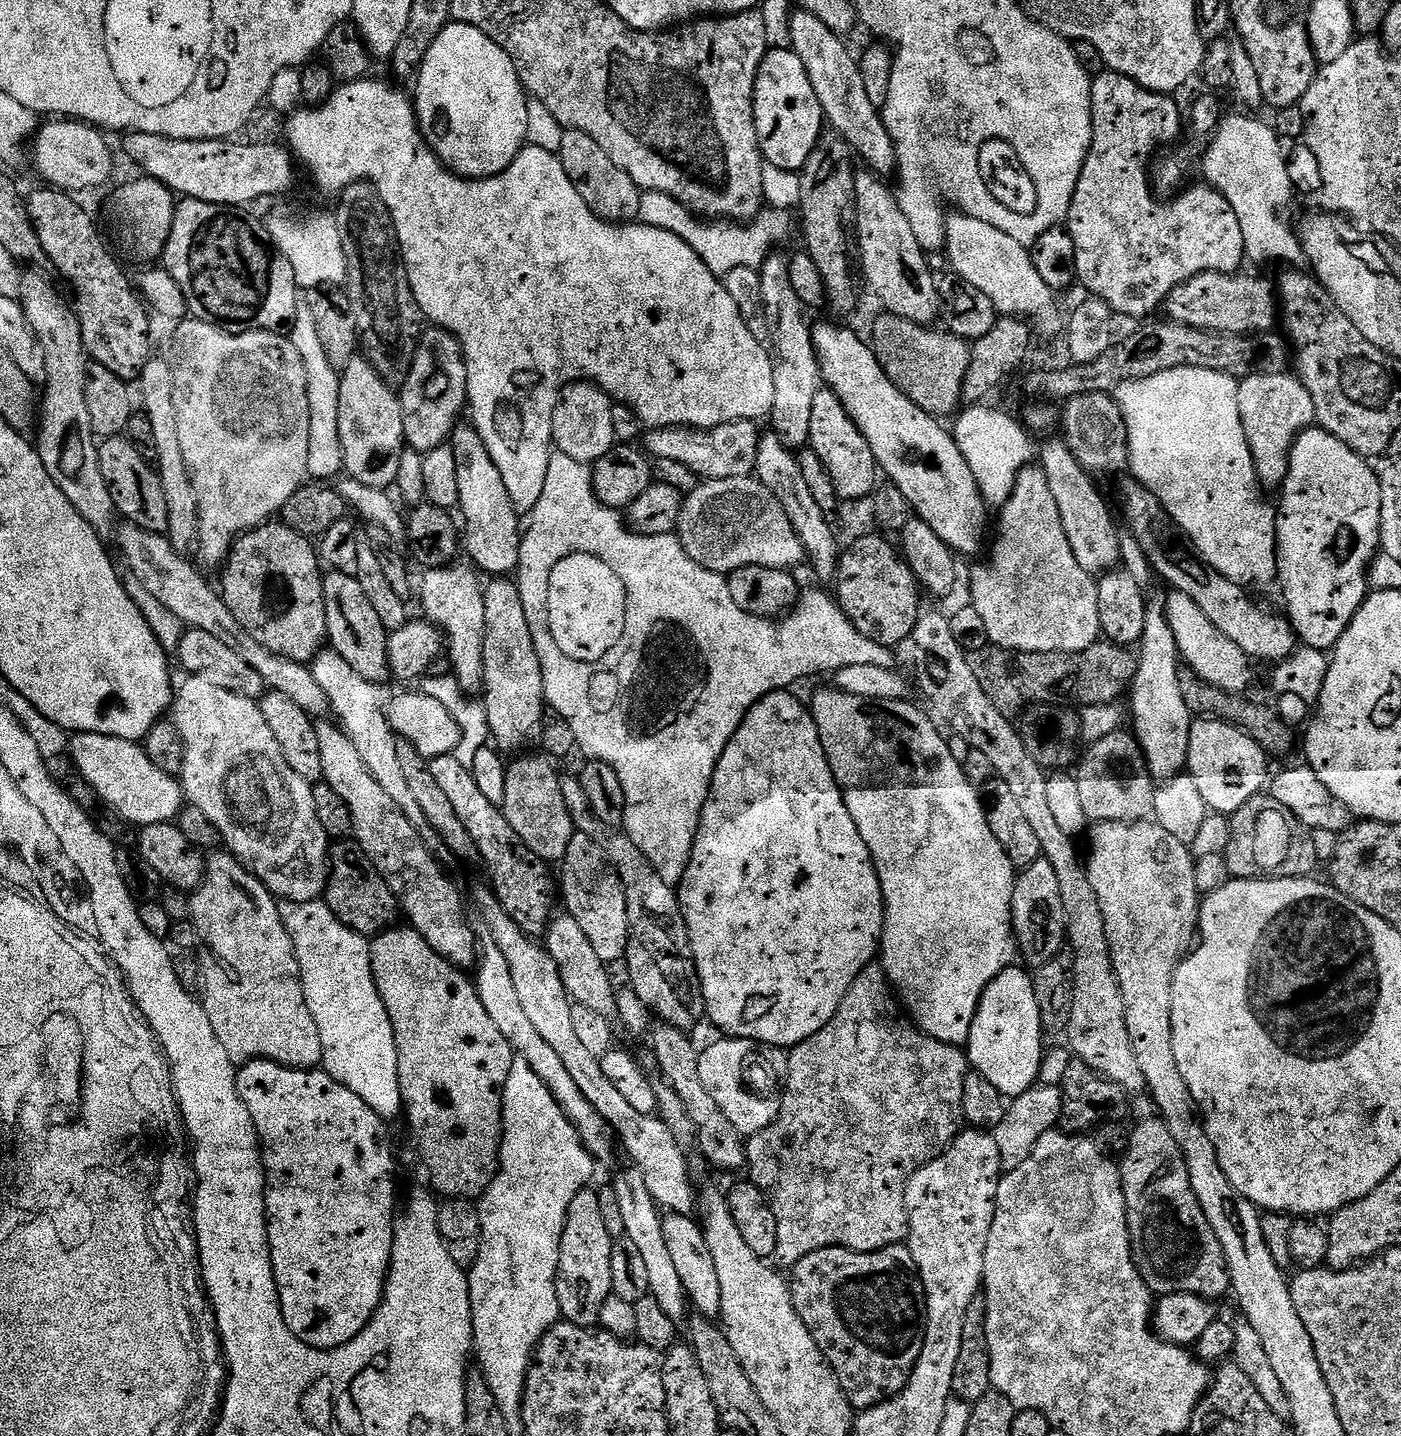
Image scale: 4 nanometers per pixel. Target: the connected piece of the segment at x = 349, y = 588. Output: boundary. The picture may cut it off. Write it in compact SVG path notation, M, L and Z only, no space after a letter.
M335 570L329 571L324 576L324 605L331 651L342 654L342 658L346 658L346 662L350 662L350 666L354 666L354 670L362 674L362 678L377 686L383 685L383 680L389 679L390 676L388 664L390 633L385 628L382 618L378 618L378 610L374 610L374 602L370 602L366 590L358 586L353 576Z

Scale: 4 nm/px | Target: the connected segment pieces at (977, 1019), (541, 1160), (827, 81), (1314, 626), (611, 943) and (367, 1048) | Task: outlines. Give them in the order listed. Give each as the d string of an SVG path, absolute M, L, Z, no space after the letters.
M1010 966L986 986L986 990L980 996L980 1005L974 1014L974 1022L970 1026L970 1034L966 1045L966 1055L968 1063L975 1071L978 1071L986 1078L986 1082L991 1082L998 1086L998 1090L1006 1098L1015 1098L1022 1095L1026 1090L1030 1090L1039 1081L1040 1062L1044 1059L1046 1051L1046 1033L1040 1026L1040 1007L1038 998L1034 994L1032 976L1024 973L1023 967Z
M516 1056L504 1087L504 1138L500 1142L500 1171L478 1200L482 1242L468 1276L474 1356L480 1359L484 1367L482 1375L490 1386L490 1394L501 1402L523 1401L524 1383L536 1345L561 1319L556 1289L560 1243L574 1194L593 1183L592 1164L594 1157L580 1141L579 1131L569 1122L568 1115L556 1101L556 1095L524 1056Z
M796 10L790 16L790 47L802 58L802 66L806 66L806 74L810 74L810 82L814 86L814 94L818 94L818 102L824 111L825 121L835 131L846 138L853 153L861 161L864 160L869 169L881 178L895 173L898 168L898 149L890 138L884 125L881 109L870 102L866 94L866 85L862 83L862 74L857 57L843 44L841 37L822 18L803 10Z
M1319 426L1305 428L1292 447L1290 466L1282 485L1284 493L1280 496L1280 504L1278 500L1278 511L1276 513L1276 575L1278 577L1278 584L1284 587L1284 604L1288 607L1286 615L1292 622L1293 631L1305 648L1316 648L1323 653L1327 653L1335 648L1336 643L1342 638L1344 631L1350 626L1356 611L1364 605L1364 597L1369 595L1368 559L1375 552L1378 552L1378 545L1382 540L1382 535L1380 536L1380 524L1382 525L1380 514L1382 510L1382 490L1380 489L1380 477L1377 469L1372 469L1368 464L1371 463L1365 457L1358 455L1350 446L1346 446L1346 442L1342 442L1334 434Z
M573 833L560 867L562 867L562 894L567 915L574 918L578 926L582 926L598 958L606 962L612 962L619 956L621 959L627 953L628 941L631 939L628 899L625 898L624 884L610 869L604 852L588 835Z
M323 899L311 900L305 904L296 904L293 900L280 900L280 917L286 926L286 930L292 939L292 945L296 951L298 958L298 966L300 967L300 981L304 987L304 997L306 998L306 1006L310 1010L310 1014L314 1018L314 1026L318 1026L318 1038L322 1038L322 1048L327 1056L326 1064L331 1068L333 1078L342 1086L349 1088L354 1094L358 1094L358 1098L362 1098L362 1102L366 1102L366 1106L370 1106L378 1113L380 1119L385 1122L391 1122L396 1115L401 1115L402 1101L400 1098L400 1075L398 1074L398 1050L396 1049L396 1039L394 1038L394 1026L390 1022L390 1014L386 1014L386 1006L382 1002L382 998L378 994L378 986L372 977L372 950L370 947L369 937L359 936L349 925L341 922L338 917L330 910L330 906Z

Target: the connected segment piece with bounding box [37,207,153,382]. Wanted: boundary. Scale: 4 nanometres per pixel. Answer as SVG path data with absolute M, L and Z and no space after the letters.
M86 207L83 212L76 212L76 220L68 220L68 224L64 224L64 212L60 212L60 224L56 224L56 212L52 212L52 216L44 220L44 232L37 232L38 238L47 263L52 263L76 287L74 311L80 320L85 353L95 363L106 366L106 370L118 374L118 378L122 378L125 382L136 382L139 381L144 367L153 355L152 324L148 321L150 312L138 295L133 281L132 284L128 281L123 266L112 257L111 250L104 245L104 240L100 237L100 232L91 218L89 209Z

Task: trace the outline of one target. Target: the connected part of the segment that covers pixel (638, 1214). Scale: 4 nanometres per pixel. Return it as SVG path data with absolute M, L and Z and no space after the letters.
M628 1166L625 1172L617 1174L614 1179L618 1204L622 1208L623 1221L625 1223L624 1235L634 1246L638 1246L642 1259L646 1262L646 1271L650 1278L649 1293L657 1299L658 1306L669 1314L677 1314L686 1306L686 1293L682 1286L682 1278L678 1278L678 1270L674 1267L674 1261L670 1259L670 1250L666 1247L662 1212L656 1200L646 1190L646 1182L642 1178L640 1169Z

